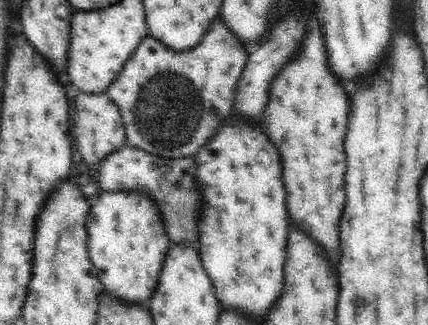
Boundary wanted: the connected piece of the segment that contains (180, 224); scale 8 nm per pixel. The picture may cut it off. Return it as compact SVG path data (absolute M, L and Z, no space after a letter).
M125 144L97 164L102 190L138 191L152 197L160 209L163 225L172 244L194 244L198 240L198 190L194 186L194 160L165 159Z

